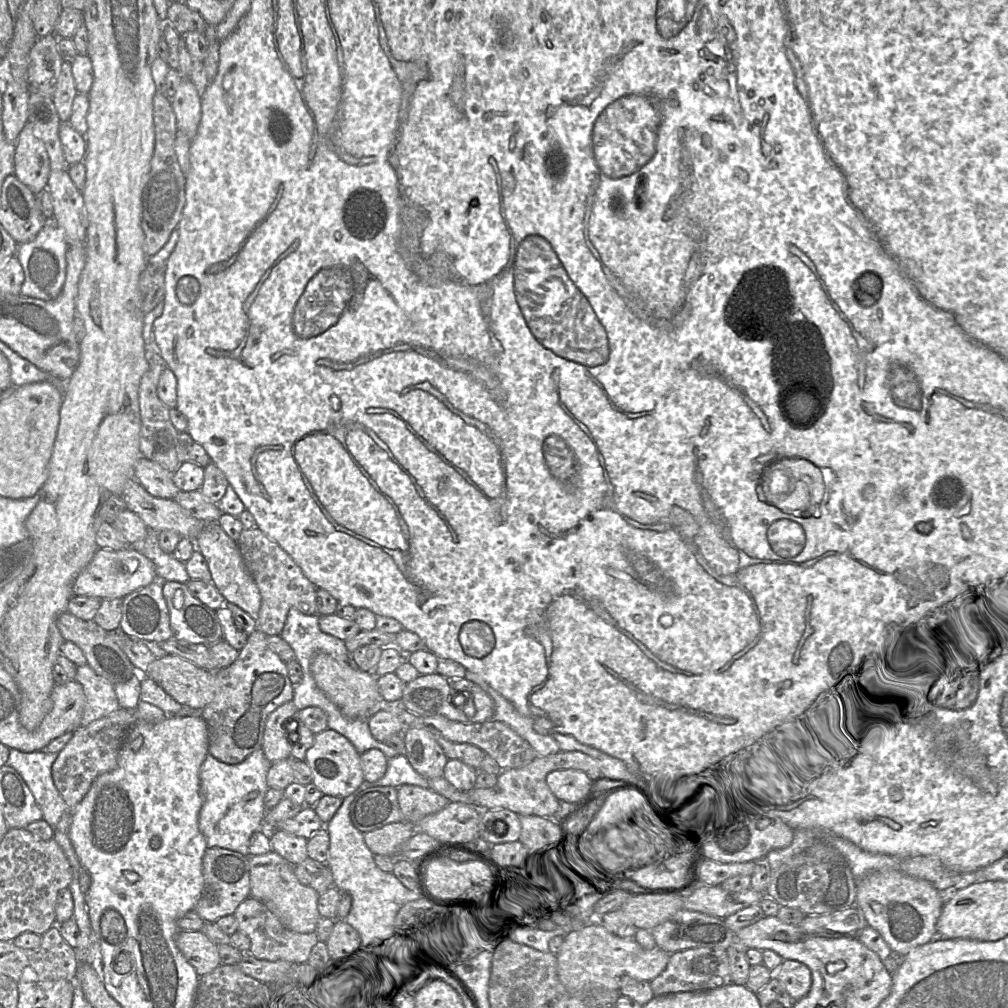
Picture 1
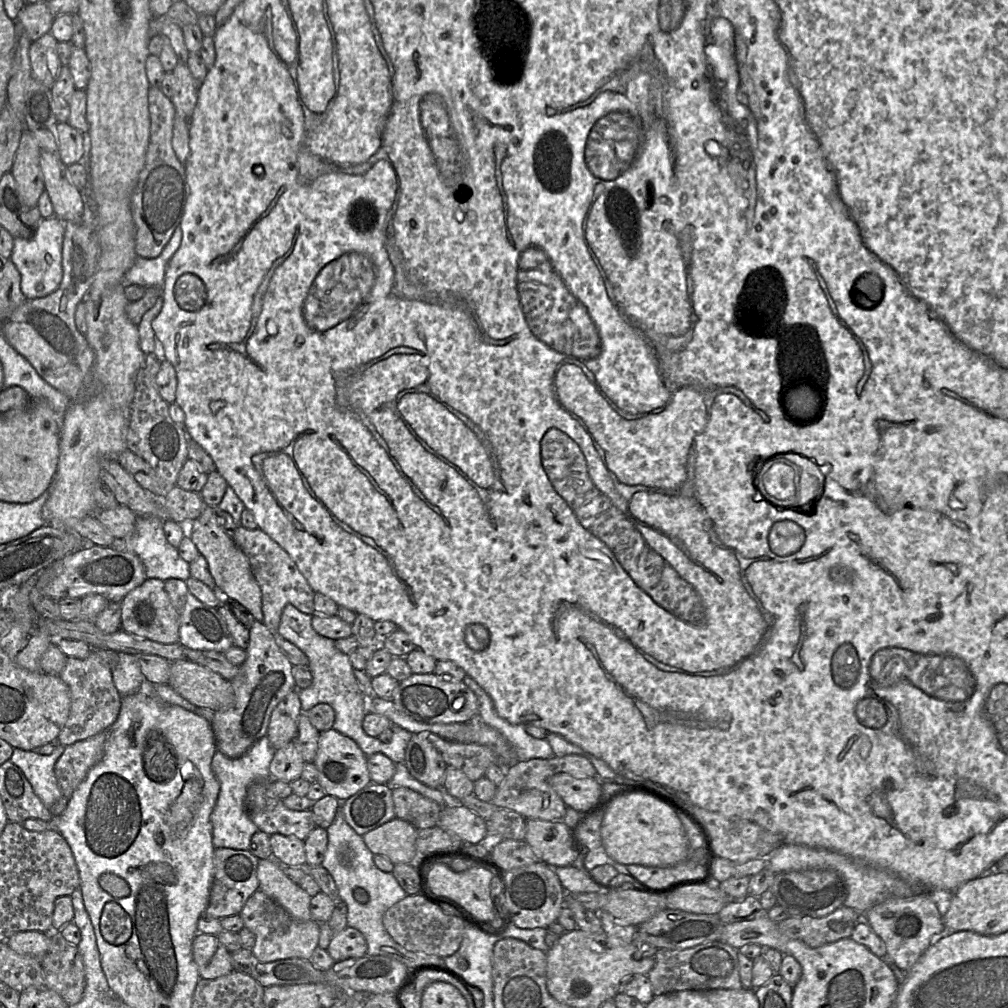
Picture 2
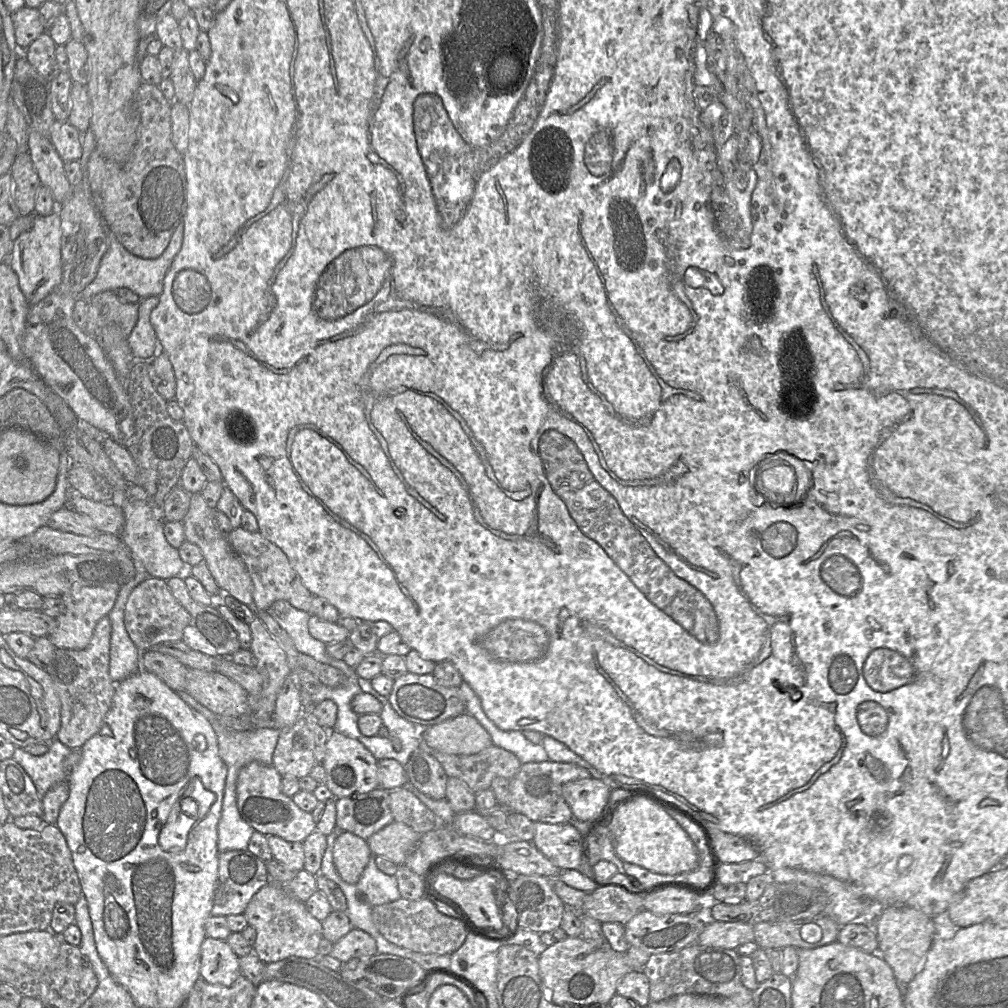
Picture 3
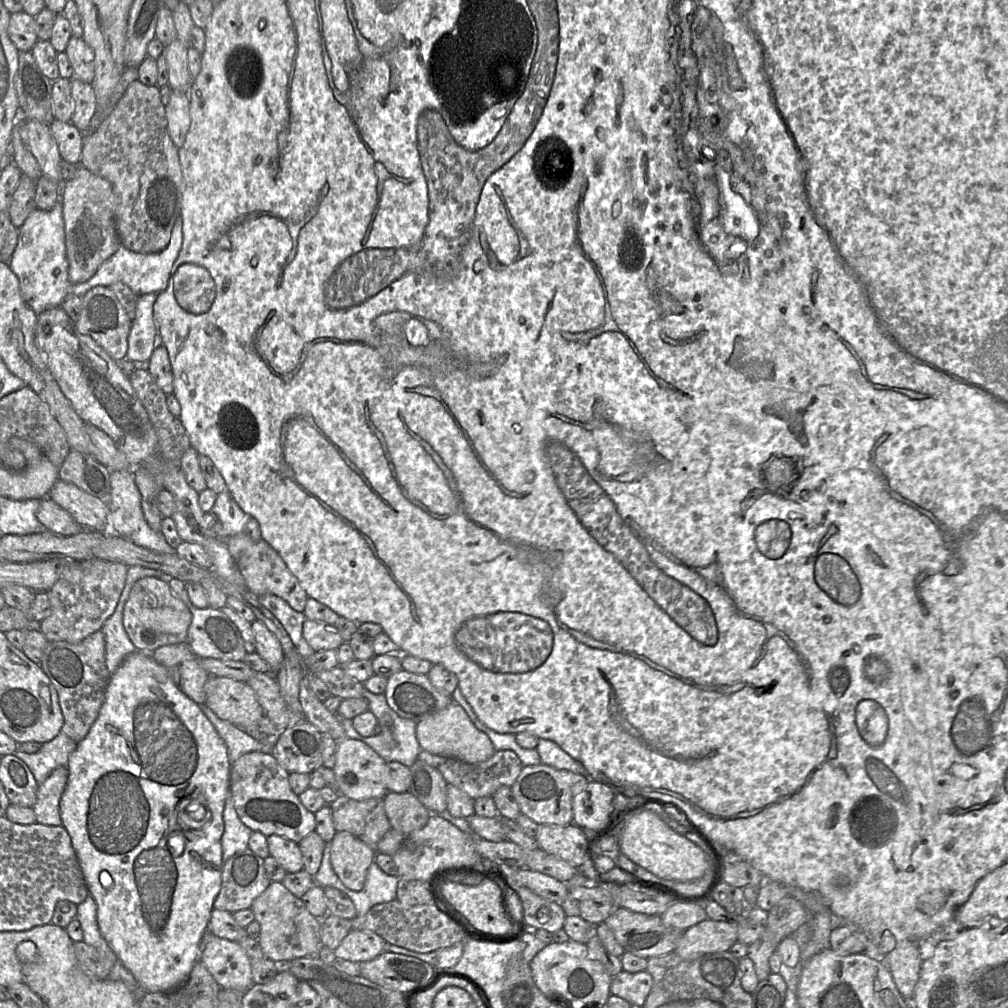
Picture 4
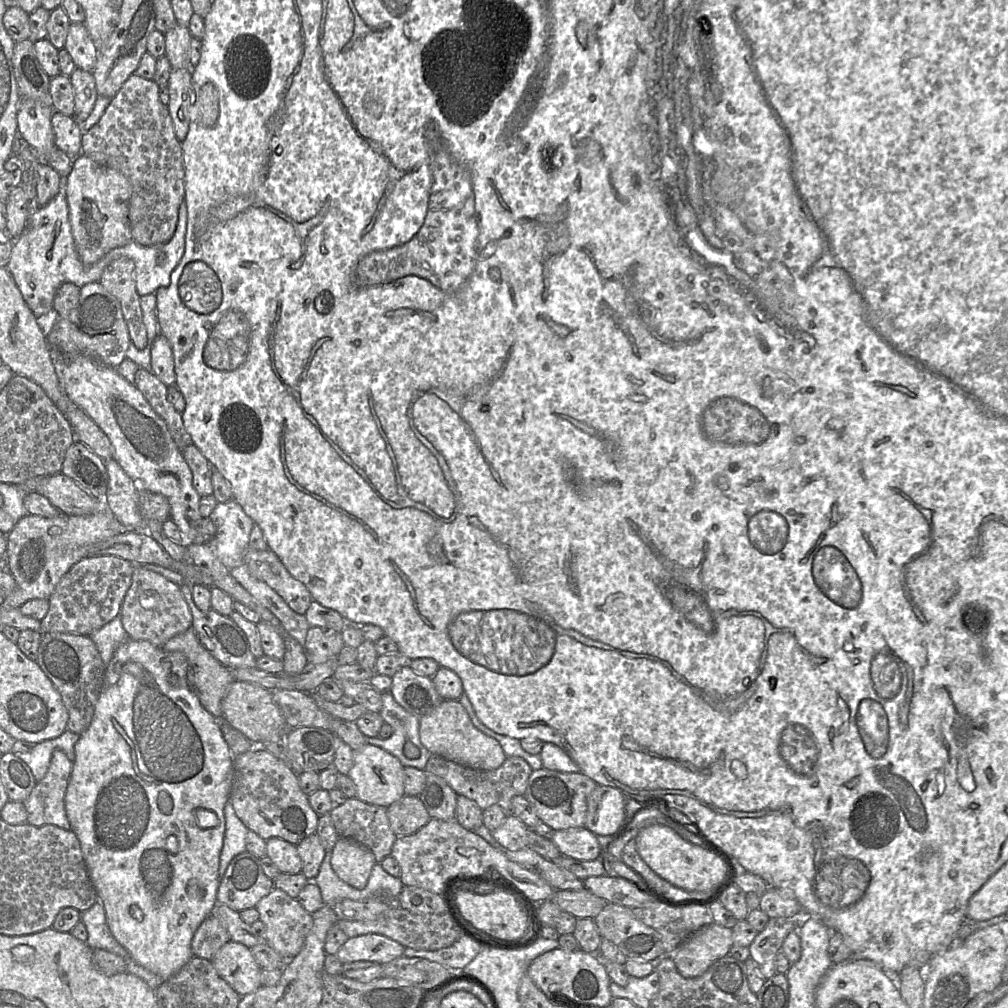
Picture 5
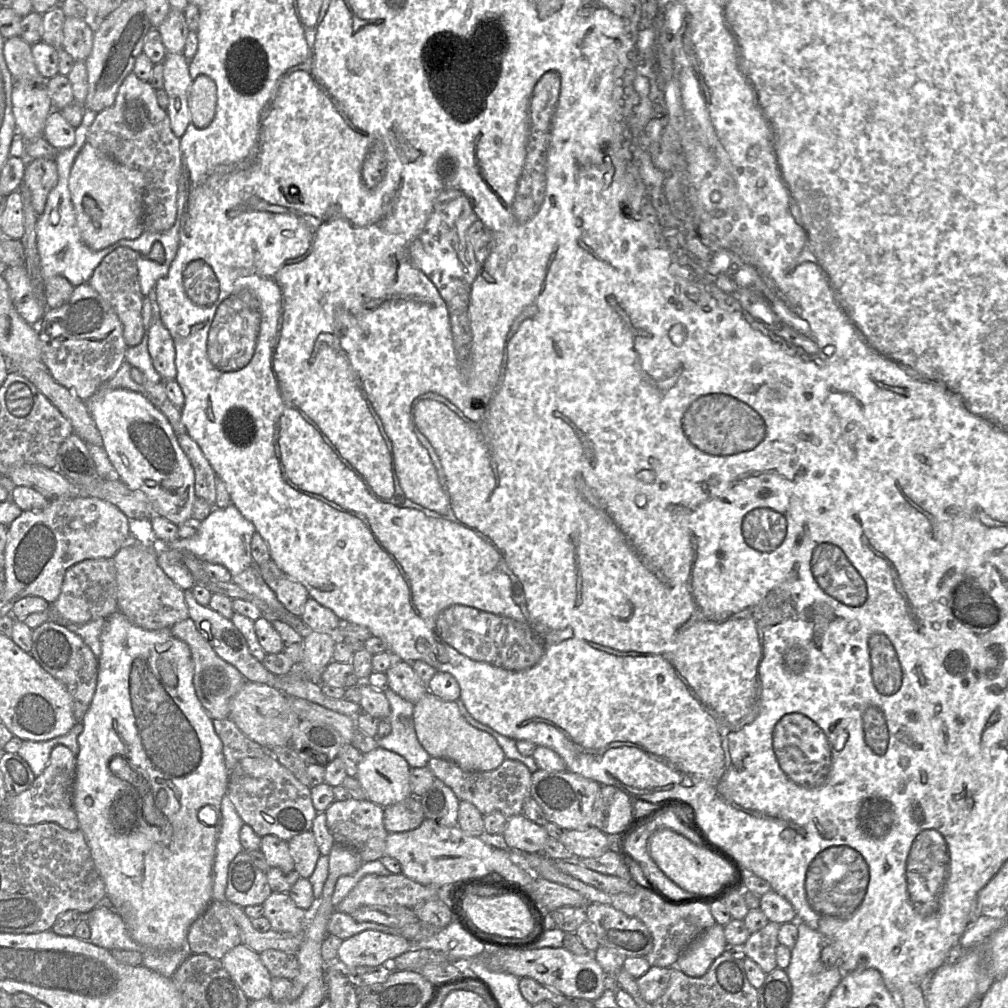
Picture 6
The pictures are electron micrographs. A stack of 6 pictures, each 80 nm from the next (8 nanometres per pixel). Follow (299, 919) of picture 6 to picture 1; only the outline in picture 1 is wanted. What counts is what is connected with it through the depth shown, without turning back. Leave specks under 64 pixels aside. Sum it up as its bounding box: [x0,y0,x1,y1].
[233,896,319,964]

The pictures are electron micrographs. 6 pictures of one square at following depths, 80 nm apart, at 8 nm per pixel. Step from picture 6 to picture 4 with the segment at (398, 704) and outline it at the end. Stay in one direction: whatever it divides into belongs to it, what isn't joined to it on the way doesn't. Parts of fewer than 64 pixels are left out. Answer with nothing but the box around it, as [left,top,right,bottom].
[342,690,422,767]

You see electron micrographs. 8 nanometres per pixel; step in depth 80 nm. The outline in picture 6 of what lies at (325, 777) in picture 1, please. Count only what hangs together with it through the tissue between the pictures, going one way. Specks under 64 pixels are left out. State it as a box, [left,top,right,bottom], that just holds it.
[355,747,411,807]

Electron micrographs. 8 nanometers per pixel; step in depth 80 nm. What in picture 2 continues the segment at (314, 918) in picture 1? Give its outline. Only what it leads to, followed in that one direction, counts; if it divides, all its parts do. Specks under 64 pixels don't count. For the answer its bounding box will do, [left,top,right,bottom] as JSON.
[257,858,311,921]

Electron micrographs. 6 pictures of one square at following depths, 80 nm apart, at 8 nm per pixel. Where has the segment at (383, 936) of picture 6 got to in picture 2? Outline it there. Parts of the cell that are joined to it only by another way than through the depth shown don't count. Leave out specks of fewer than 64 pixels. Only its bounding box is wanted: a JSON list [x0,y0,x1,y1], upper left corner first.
[327,926,368,962]

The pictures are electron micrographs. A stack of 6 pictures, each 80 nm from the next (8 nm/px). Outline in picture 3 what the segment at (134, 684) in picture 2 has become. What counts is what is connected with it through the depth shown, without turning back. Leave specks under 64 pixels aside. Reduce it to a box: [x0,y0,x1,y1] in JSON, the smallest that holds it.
[108,568,149,684]

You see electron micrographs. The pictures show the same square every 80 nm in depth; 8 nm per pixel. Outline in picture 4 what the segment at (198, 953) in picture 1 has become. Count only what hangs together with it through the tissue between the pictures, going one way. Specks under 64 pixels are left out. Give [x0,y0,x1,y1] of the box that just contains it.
[199,935,253,991]

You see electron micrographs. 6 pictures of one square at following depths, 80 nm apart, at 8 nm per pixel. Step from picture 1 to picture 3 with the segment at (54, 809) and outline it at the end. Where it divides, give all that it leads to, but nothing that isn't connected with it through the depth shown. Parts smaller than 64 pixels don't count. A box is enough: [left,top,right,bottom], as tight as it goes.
[11,738,71,798]

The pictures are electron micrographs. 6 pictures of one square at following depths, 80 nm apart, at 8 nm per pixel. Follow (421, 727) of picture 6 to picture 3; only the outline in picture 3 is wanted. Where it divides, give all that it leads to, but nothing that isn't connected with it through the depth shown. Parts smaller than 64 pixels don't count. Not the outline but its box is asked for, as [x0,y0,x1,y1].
[420,713,493,755]

